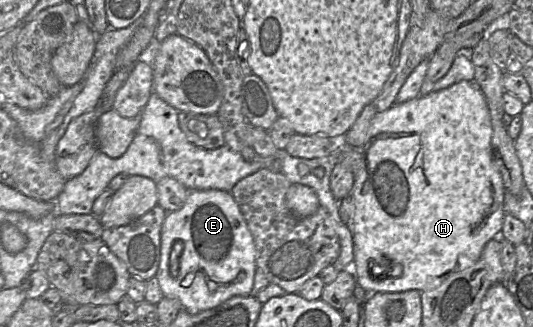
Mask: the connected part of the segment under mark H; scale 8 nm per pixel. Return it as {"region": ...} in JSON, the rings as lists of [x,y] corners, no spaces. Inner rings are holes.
{"region":[[[462,80],[445,89],[419,95],[403,103],[393,104],[372,119],[367,132],[367,142],[362,147],[364,152],[363,166],[354,176],[354,184],[350,194],[354,203],[354,214],[350,223],[353,236],[353,271],[358,285],[371,294],[407,290],[423,292],[439,285],[450,273],[459,272],[472,266],[479,259],[486,243],[491,239],[500,238],[498,236],[502,230],[505,214],[503,210],[505,188],[502,177],[492,162],[491,139],[490,110],[482,90],[474,81]],[[390,264],[402,265],[400,276],[388,276]]]}

